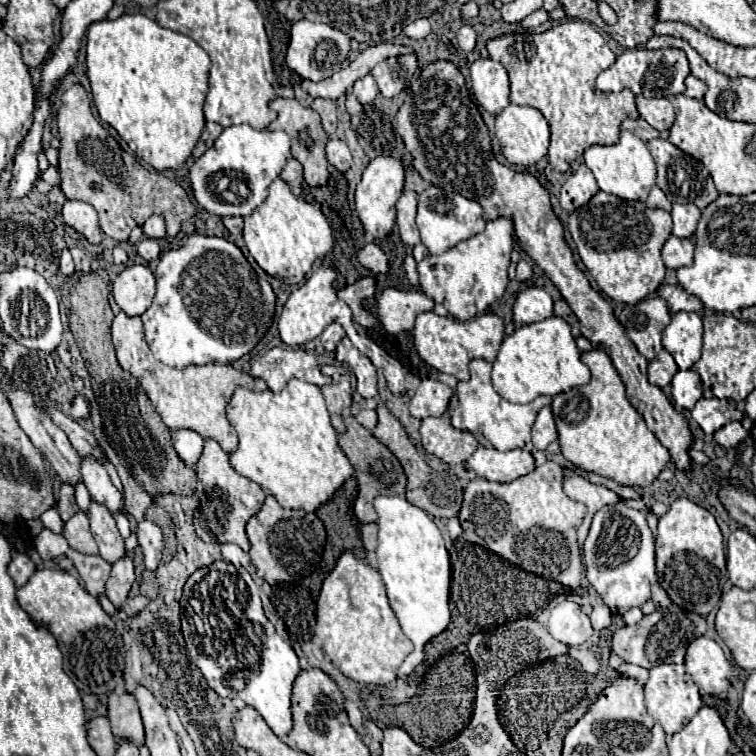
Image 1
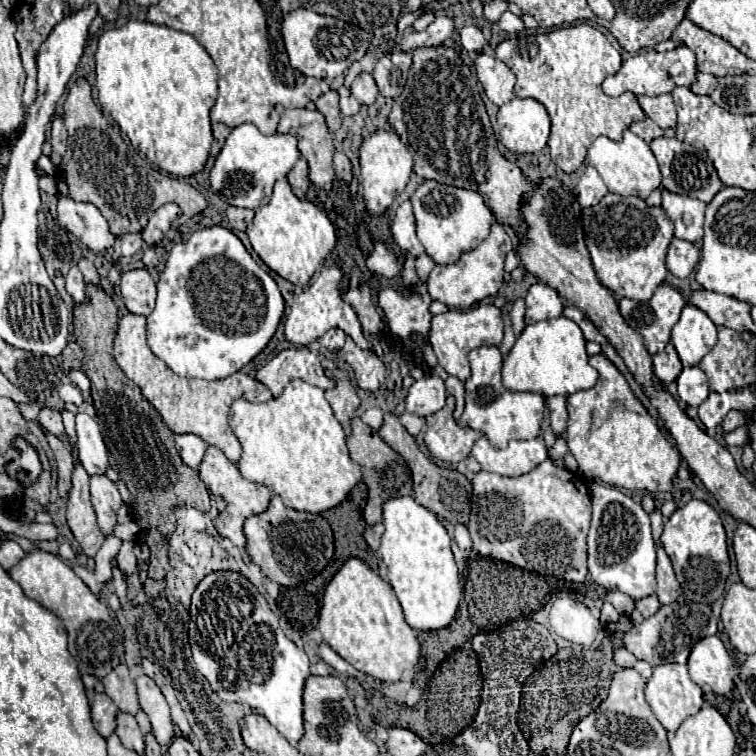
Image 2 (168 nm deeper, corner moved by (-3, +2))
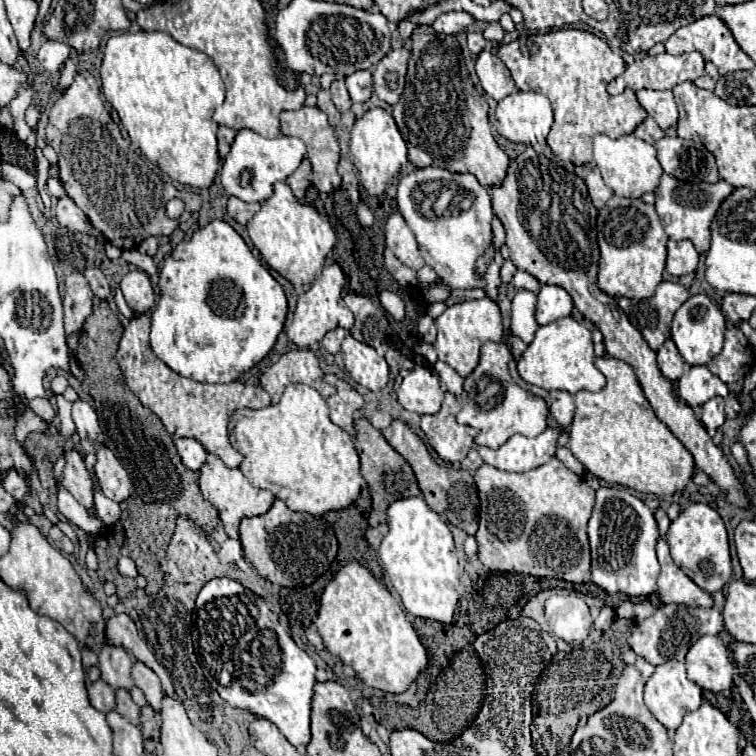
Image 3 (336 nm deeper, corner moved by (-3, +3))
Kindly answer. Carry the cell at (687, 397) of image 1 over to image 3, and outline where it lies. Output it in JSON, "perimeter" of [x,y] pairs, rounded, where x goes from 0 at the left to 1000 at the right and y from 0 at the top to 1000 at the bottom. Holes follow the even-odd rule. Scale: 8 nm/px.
{"perimeter":[[[914,484],[914,489],[896,505],[896,519],[922,548],[935,529],[946,524],[959,526],[964,521],[962,511],[946,495],[940,495],[935,484]]]}

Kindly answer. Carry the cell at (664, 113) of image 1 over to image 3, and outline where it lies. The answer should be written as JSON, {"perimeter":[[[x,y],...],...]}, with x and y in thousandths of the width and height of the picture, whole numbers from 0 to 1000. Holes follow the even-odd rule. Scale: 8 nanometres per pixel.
{"perimeter":[[[848,118],[839,122],[845,138],[856,146],[858,153],[866,156],[866,161],[877,172],[896,167],[896,138],[890,132],[888,119],[869,122],[869,119]]]}

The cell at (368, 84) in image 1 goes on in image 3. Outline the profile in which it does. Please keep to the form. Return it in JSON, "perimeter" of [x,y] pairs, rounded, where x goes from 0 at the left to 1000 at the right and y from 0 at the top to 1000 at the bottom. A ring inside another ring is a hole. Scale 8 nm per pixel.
{"perimeter":[[[488,93],[470,95],[470,98],[459,101],[456,108],[459,108],[459,119],[462,119],[467,135],[485,135],[491,130],[491,124],[493,124],[493,103],[491,103]]]}

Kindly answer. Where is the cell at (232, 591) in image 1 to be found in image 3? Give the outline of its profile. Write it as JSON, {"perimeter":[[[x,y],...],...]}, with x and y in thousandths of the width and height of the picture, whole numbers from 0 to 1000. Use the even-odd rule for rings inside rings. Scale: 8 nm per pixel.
{"perimeter":[[[282,765],[269,775],[269,780],[261,788],[253,844],[269,892],[276,899],[276,905],[290,915],[290,921],[311,937],[321,937],[343,950],[358,952],[374,968],[374,974],[398,997],[403,997],[403,987],[411,979],[409,944],[419,884],[417,873],[403,860],[398,860],[380,836],[366,836],[366,828],[369,817],[364,810],[353,804],[348,791],[343,791],[340,786],[335,786],[332,780],[327,780],[306,765]]]}

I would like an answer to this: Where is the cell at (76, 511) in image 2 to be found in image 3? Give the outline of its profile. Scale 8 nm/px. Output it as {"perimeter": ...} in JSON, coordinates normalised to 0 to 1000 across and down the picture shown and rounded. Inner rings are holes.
{"perimeter":[[[86,595],[86,619],[81,630],[81,643],[91,648],[104,667],[115,675],[123,669],[123,638],[110,614],[110,603],[102,595]]]}

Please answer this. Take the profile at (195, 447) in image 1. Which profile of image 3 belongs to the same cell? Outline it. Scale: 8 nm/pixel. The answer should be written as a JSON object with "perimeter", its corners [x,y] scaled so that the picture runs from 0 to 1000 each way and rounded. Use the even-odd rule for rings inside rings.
{"perimeter":[[[231,579],[231,590],[234,590],[234,598],[237,598],[242,614],[250,622],[261,624],[271,614],[274,595],[261,582],[255,582],[255,579]]]}

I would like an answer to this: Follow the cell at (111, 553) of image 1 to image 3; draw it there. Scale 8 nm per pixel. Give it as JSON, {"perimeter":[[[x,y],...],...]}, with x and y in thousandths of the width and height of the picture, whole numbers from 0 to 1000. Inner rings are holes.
{"perimeter":[[[134,590],[128,595],[126,624],[128,624],[128,635],[134,640],[134,648],[142,659],[147,659],[152,664],[171,659],[173,643],[176,643],[173,632],[168,627],[168,622],[160,616],[160,611],[155,608],[155,603],[142,590]]]}

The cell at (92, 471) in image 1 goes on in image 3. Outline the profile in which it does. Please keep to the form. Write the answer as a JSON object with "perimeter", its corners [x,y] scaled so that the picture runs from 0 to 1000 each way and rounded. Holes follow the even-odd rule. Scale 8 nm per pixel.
{"perimeter":[[[112,529],[97,532],[97,556],[102,563],[102,574],[107,579],[120,579],[120,582],[131,579],[131,556],[118,532]]]}

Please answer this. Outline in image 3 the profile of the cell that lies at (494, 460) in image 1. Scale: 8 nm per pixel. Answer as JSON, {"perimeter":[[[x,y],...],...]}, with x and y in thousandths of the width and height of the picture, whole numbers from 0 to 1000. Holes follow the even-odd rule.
{"perimeter":[[[724,563],[724,569],[708,579],[694,579],[689,574],[681,574],[660,595],[634,590],[631,598],[639,606],[639,611],[660,622],[694,624],[726,611],[726,606],[734,603],[739,577],[742,577],[739,566]]]}

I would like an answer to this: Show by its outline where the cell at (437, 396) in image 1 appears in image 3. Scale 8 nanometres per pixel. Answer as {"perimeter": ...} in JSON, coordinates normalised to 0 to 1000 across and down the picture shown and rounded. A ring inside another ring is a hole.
{"perimeter":[[[549,484],[541,495],[536,495],[528,519],[528,534],[552,548],[575,548],[586,532],[586,516],[581,508],[581,497],[560,484]]]}

